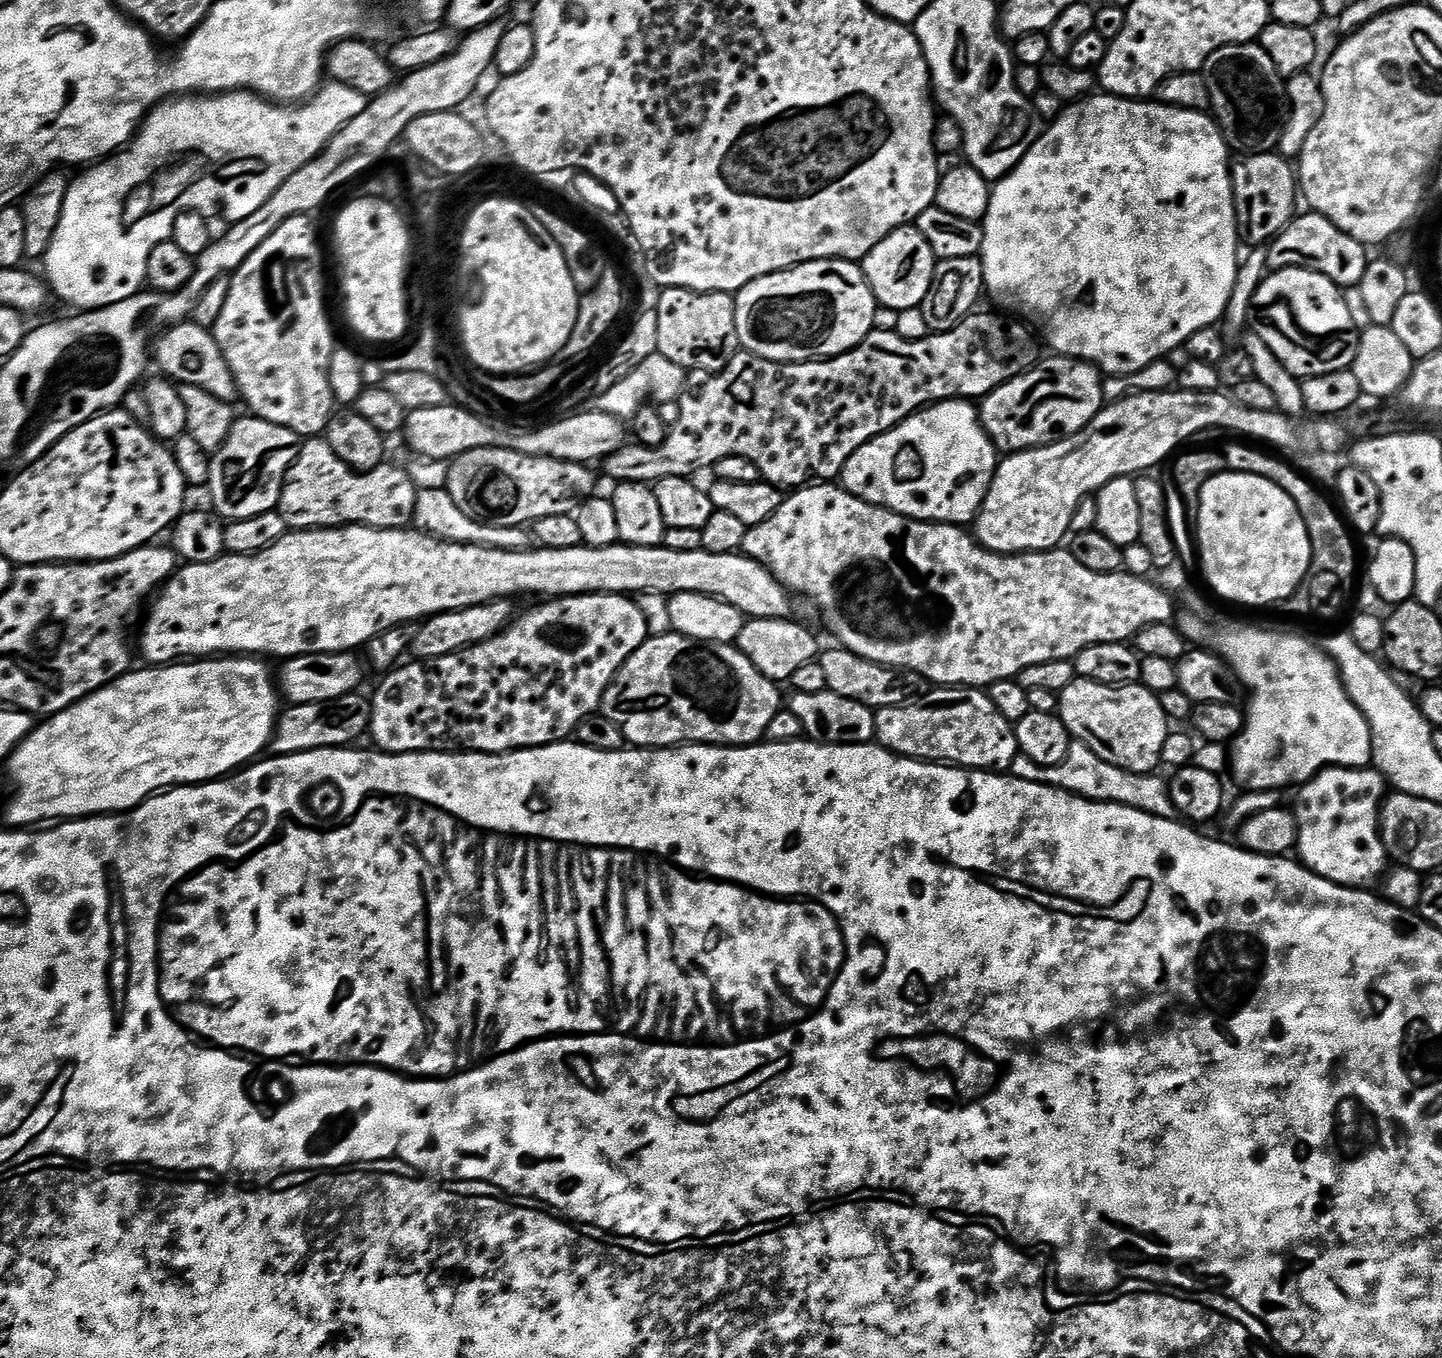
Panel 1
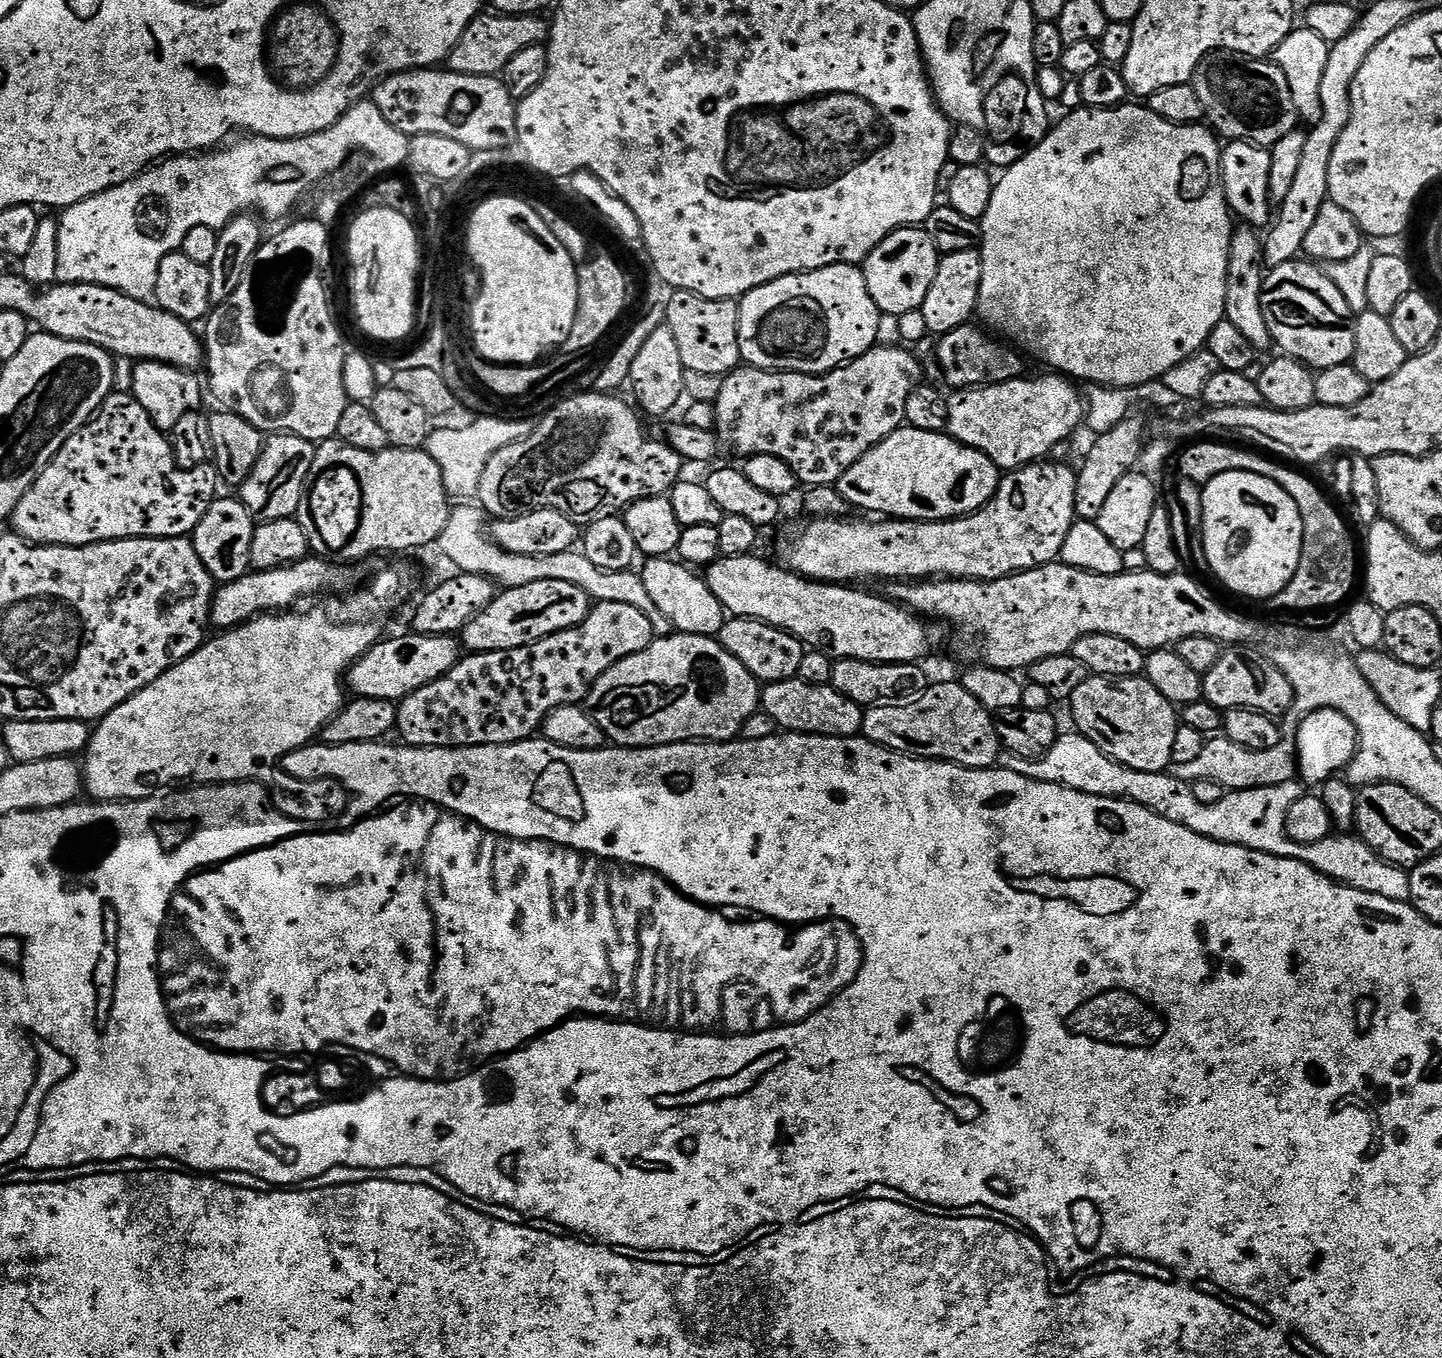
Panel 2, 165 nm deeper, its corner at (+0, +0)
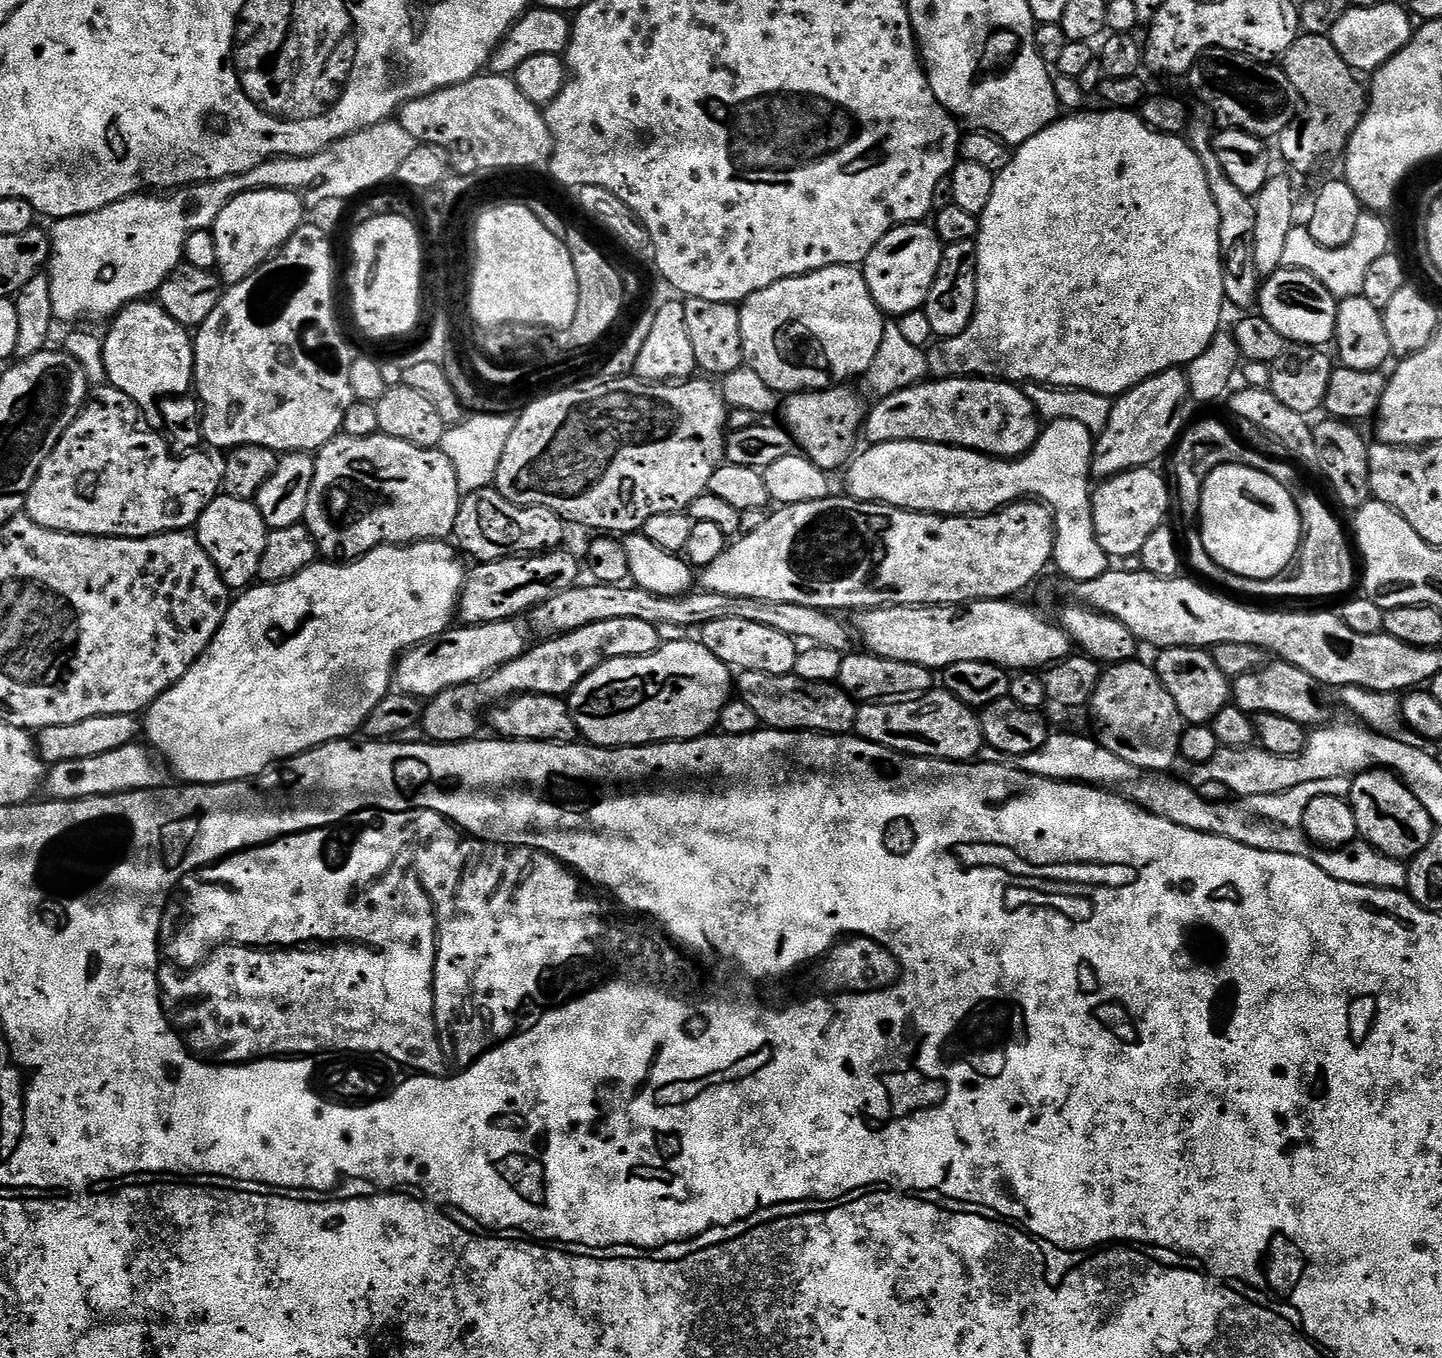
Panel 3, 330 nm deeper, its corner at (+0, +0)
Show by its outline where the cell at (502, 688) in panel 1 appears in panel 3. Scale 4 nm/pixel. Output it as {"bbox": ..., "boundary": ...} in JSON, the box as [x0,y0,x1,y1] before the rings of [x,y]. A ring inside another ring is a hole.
{"bbox":[422,618,661,744],"boundary":[[[610,618],[606,622],[594,622],[573,632],[541,639],[533,643],[514,662],[506,662],[481,680],[463,684],[431,697],[424,704],[422,732],[429,741],[438,744],[462,744],[477,735],[480,714],[493,704],[503,703],[513,696],[524,696],[527,692],[541,692],[547,696],[567,697],[586,678],[608,660],[623,656],[645,656],[655,652],[661,645],[655,624],[642,622],[638,618]]]}

